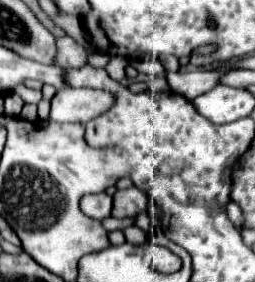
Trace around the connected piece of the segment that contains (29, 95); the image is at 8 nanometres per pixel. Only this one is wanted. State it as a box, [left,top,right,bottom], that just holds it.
[17,85,41,103]

